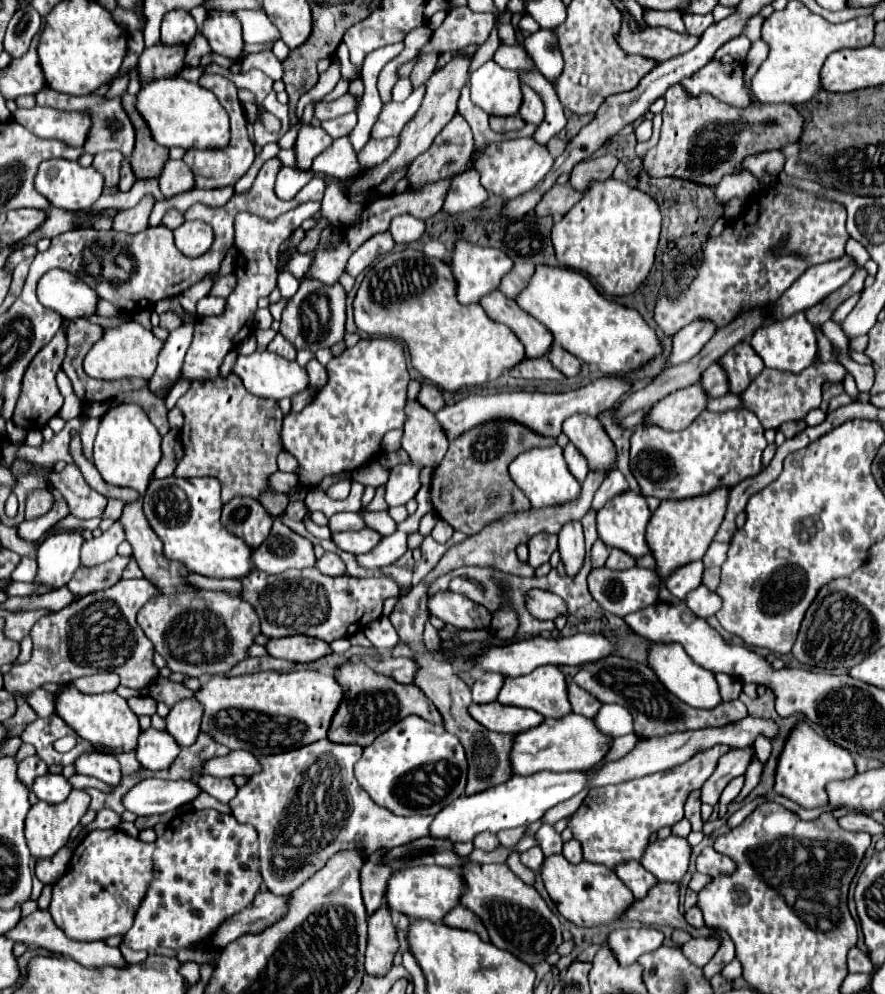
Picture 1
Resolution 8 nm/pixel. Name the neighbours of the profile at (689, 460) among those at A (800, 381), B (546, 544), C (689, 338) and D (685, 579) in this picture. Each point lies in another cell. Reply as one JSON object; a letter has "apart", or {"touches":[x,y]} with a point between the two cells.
{"A":{"touches":[755,416]},"B":"apart","C":"apart","D":"apart"}

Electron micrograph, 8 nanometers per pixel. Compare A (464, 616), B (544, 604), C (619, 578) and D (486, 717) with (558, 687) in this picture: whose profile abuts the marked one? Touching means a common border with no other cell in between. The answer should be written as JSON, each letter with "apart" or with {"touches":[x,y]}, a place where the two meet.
{"A":"apart","B":"apart","C":"apart","D":{"touches":[521,707]}}

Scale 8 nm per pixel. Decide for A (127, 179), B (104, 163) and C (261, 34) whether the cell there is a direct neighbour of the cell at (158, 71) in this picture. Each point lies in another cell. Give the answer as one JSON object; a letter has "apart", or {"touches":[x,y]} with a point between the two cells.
{"A":"apart","B":"apart","C":"apart"}

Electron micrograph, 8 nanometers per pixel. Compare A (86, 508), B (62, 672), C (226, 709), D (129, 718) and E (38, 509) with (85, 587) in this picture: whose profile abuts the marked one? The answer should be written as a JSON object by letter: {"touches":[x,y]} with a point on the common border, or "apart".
{"A":"apart","B":{"touches":[100,590]},"C":"apart","D":"apart","E":"apart"}

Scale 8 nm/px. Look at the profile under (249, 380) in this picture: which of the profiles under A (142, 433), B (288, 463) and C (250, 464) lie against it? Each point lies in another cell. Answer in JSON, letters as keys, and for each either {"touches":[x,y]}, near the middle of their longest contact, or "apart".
{"A":"apart","B":"apart","C":{"touches":[251,392]}}

